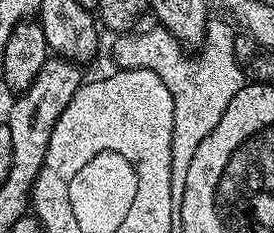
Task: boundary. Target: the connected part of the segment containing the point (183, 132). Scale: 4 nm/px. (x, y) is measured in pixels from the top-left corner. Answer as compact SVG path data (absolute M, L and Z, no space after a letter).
M211 17L206 20L206 35L197 48L199 51L195 59L185 55L182 52L185 51L183 44L161 25L154 25L151 31L135 30L133 33L119 34L115 38L118 40L114 43L114 59L119 68L154 71L166 82L166 88L172 93L172 213L175 217L182 208L188 169L192 165L192 157L196 157L196 149L200 149L200 141L204 141L204 137L208 137L208 133L212 133L212 129L220 125L220 117L224 117L228 101L232 101L232 97L236 97L236 93L240 93L247 82L240 65L236 65L235 28L225 18L222 19Z

